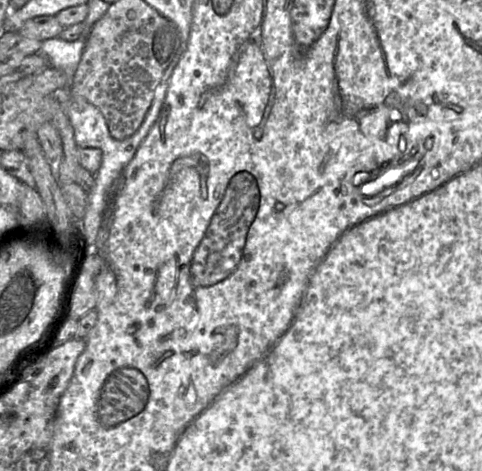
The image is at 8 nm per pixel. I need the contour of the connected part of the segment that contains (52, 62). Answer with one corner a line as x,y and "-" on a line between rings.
55,37
41,41
40,53
45,56
50,67
62,70
69,77
69,86
81,60
86,39
66,41

